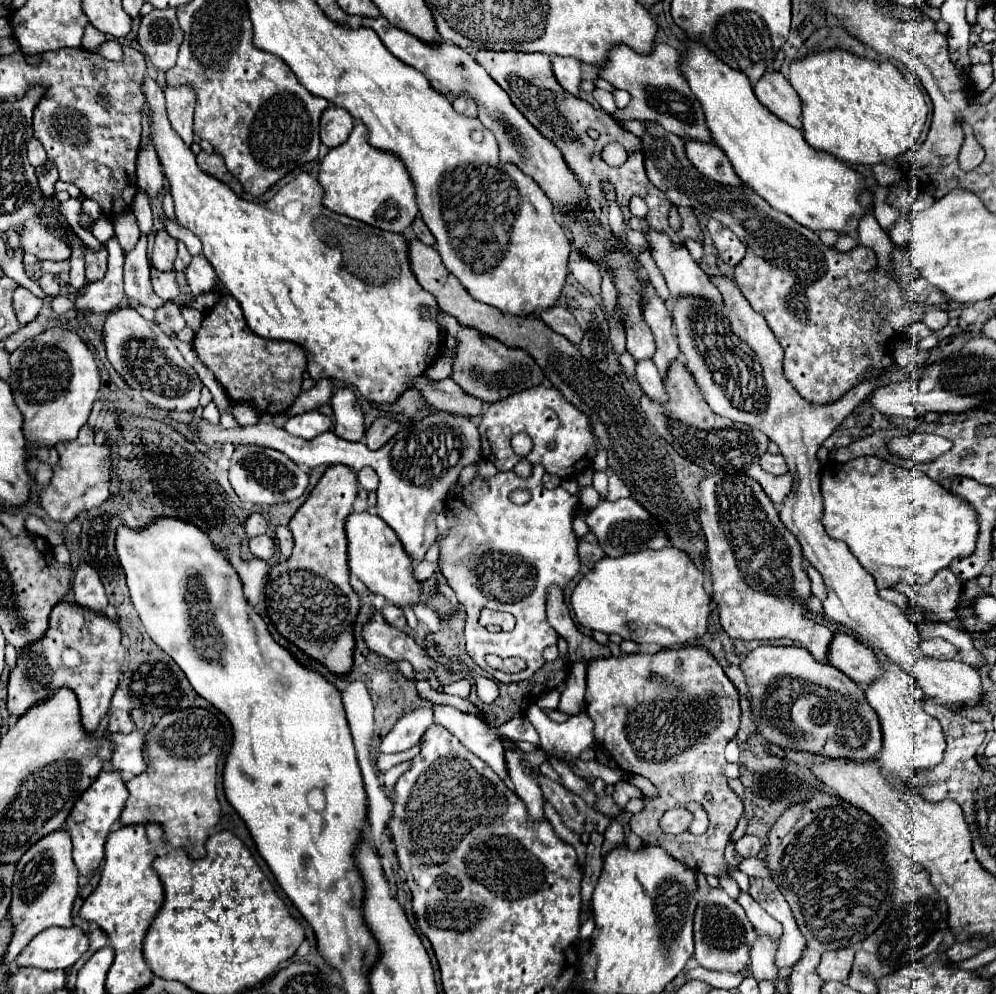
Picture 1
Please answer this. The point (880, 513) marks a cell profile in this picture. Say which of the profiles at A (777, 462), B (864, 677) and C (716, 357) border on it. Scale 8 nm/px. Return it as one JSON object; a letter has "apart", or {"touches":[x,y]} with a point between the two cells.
{"A":"apart","B":"apart","C":{"touches":[840,539]}}

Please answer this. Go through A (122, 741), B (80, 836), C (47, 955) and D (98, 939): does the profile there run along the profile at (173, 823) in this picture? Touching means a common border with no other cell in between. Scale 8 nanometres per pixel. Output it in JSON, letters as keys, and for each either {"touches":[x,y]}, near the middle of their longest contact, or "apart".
{"A":{"touches":[144,758]},"B":{"touches":[126,799]},"C":"apart","D":"apart"}

